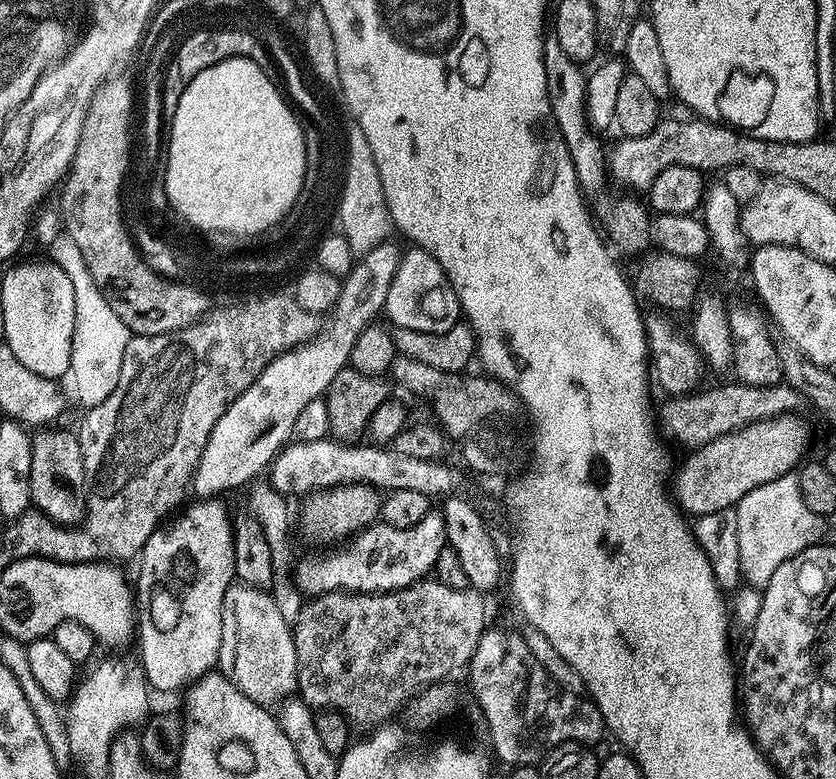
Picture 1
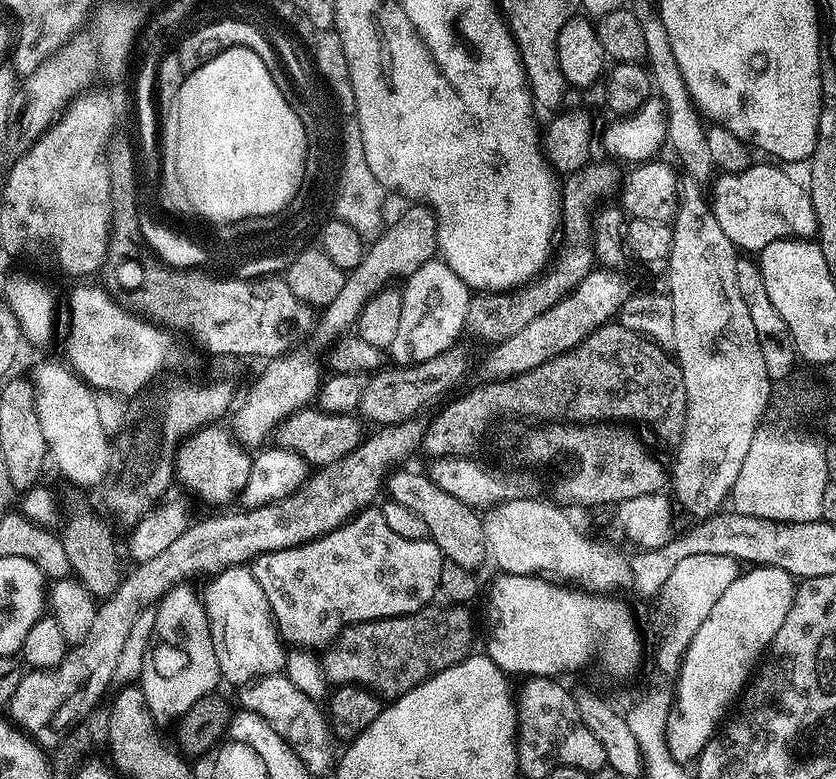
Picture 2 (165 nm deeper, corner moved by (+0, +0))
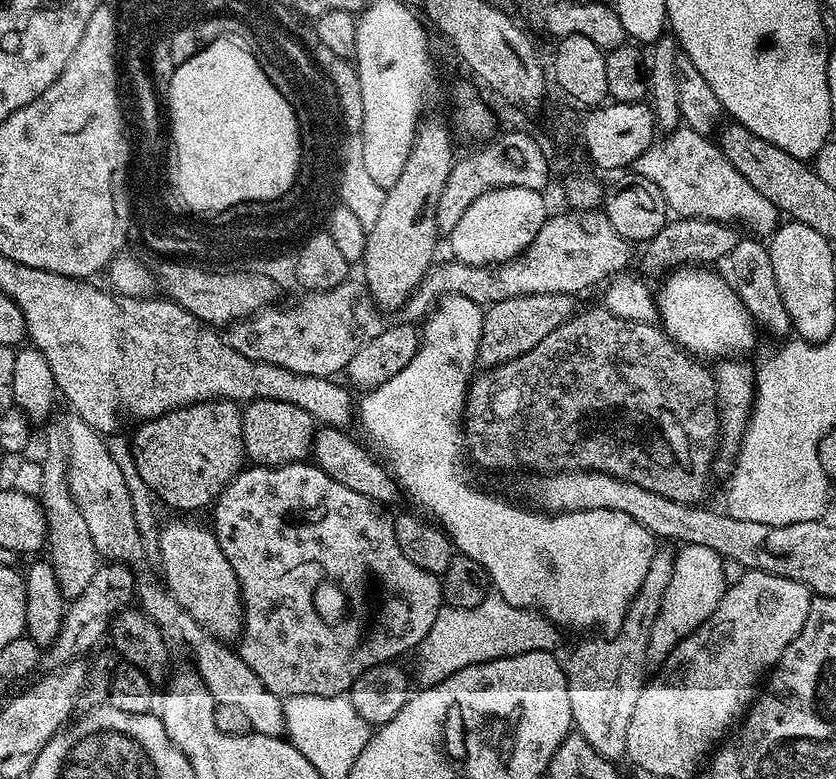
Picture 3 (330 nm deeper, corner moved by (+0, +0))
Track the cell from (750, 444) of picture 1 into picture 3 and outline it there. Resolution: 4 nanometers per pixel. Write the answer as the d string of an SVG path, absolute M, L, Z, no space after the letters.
M449 294L439 301L428 313L422 324L422 335L420 337L420 348L410 358L410 362L394 378L390 378L382 386L367 391L360 404L358 404L358 420L364 423L364 432L372 440L380 440L382 447L388 451L387 467L390 469L397 485L412 498L416 504L421 504L427 515L435 520L439 527L448 533L448 539L452 541L457 549L462 550L463 555L474 558L484 567L488 573L491 587L502 597L507 604L515 604L517 608L527 608L539 610L549 620L557 625L565 624L568 628L596 628L599 624L605 624L606 627L615 629L624 623L625 615L628 611L628 604L638 594L646 574L650 570L652 555L656 553L658 547L657 537L652 535L646 526L639 524L630 514L622 514L618 510L609 508L599 508L598 510L582 510L581 512L557 512L555 514L545 514L539 510L529 510L527 507L519 508L516 504L511 504L508 500L503 500L500 496L491 496L488 492L483 492L480 488L475 488L468 481L468 476L464 473L464 460L466 461L466 445L462 439L462 417L464 415L464 400L468 396L468 385L473 379L474 371L477 367L476 354L480 339L482 338L482 322L484 321L485 309L479 304L475 304L470 298Z

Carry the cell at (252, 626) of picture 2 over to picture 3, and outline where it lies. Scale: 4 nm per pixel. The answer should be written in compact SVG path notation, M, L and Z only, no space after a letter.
M176 520L160 528L160 538L158 569L164 575L162 584L168 595L189 612L209 636L221 642L235 641L242 632L244 601L240 598L238 578L226 554L222 554L222 546L218 546L216 533L208 526L199 528L196 524Z

